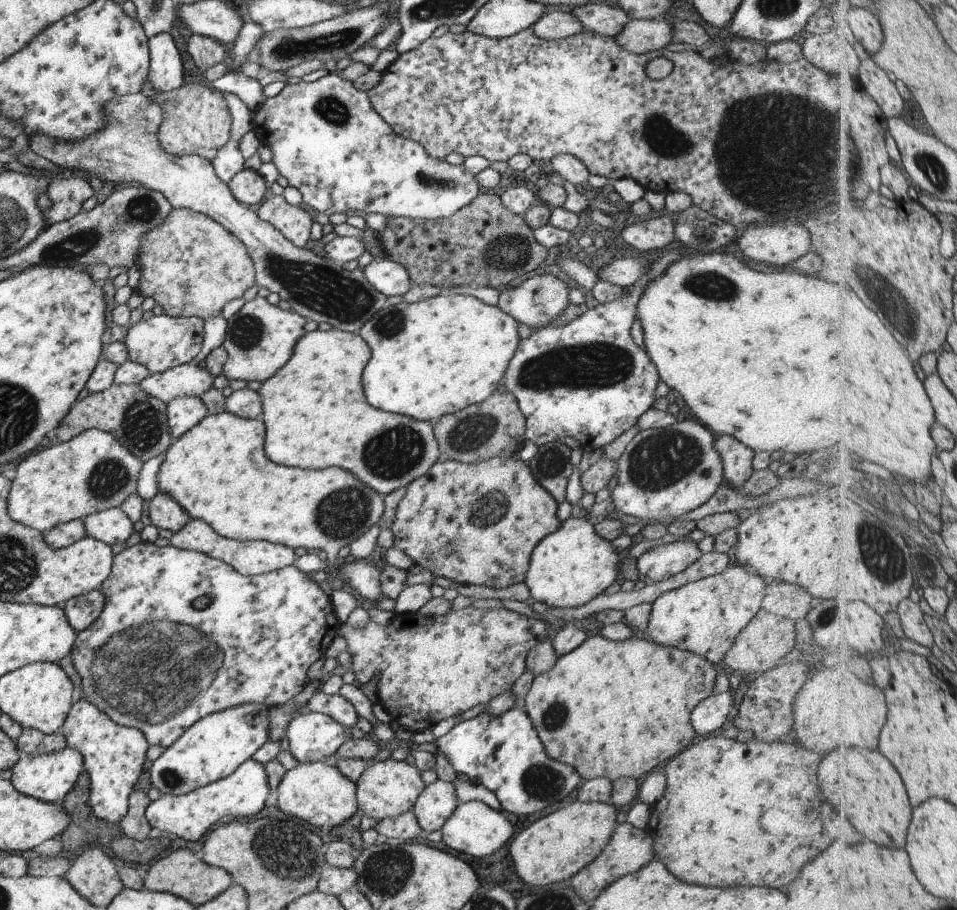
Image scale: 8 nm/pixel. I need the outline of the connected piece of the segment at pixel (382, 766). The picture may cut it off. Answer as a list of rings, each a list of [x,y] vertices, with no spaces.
[[[387,759],[368,763],[362,775],[354,782],[355,798],[361,815],[380,821],[411,810],[425,786],[419,772],[415,765],[402,760]]]

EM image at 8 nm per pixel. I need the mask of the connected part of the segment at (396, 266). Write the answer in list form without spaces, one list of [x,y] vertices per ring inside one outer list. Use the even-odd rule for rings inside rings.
[[[379,255],[362,268],[365,280],[383,296],[401,296],[410,287],[409,272],[404,265],[389,260],[387,256]]]

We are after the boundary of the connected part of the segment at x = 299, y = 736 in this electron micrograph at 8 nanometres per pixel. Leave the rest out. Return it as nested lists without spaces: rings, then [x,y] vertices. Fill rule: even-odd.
[[[305,708],[287,725],[283,745],[299,763],[326,763],[345,739],[345,728],[338,722]]]

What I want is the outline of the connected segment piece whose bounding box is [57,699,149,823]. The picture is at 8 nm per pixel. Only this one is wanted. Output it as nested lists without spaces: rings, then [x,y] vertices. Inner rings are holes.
[[[81,699],[73,702],[57,732],[65,737],[67,747],[82,756],[90,782],[88,805],[91,812],[98,819],[118,823],[127,814],[128,796],[133,791],[133,784],[147,767],[145,752],[149,745],[143,733],[136,728],[114,723],[94,704]]]

